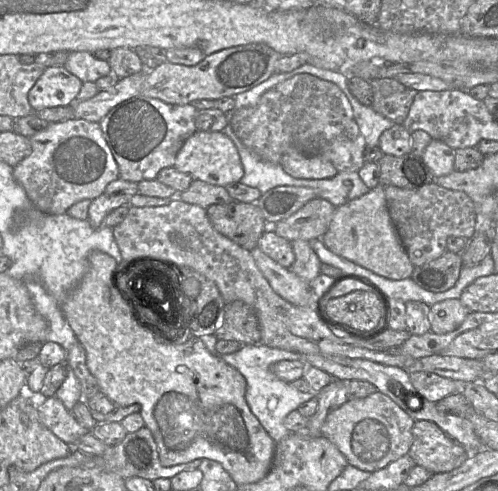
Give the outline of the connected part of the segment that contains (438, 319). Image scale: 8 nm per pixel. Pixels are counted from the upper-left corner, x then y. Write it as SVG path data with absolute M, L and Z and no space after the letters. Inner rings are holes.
M447 299L431 306L429 320L431 331L445 334L457 329L471 311L460 299Z

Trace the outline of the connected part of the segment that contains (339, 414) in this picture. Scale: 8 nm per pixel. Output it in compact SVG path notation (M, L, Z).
M376 391L365 398L349 399L329 413L320 435L334 443L349 465L373 473L408 454L415 421L387 395Z

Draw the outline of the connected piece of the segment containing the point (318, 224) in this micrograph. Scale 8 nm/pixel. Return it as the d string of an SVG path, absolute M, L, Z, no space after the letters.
M314 198L291 216L277 222L274 232L290 242L297 239L322 239L327 231L335 206L323 198Z

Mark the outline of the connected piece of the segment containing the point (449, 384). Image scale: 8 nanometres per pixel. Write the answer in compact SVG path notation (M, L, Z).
M430 372L409 374L413 386L431 402L438 402L444 397L461 391L460 383Z

